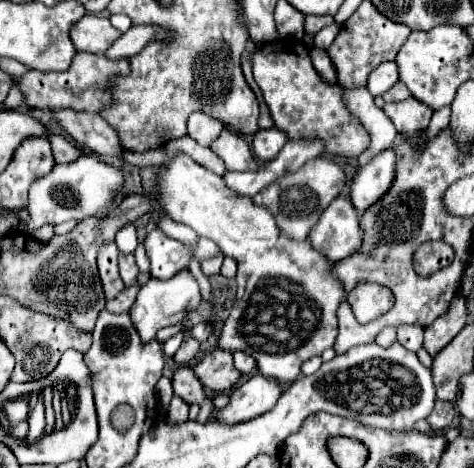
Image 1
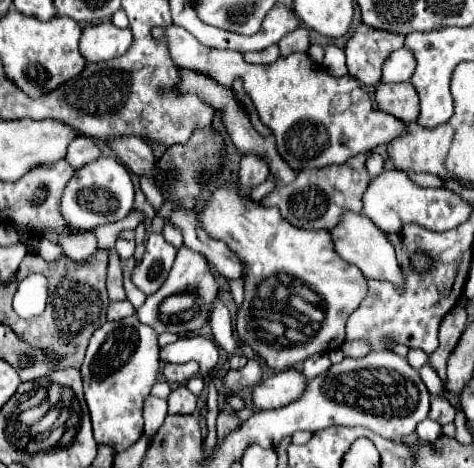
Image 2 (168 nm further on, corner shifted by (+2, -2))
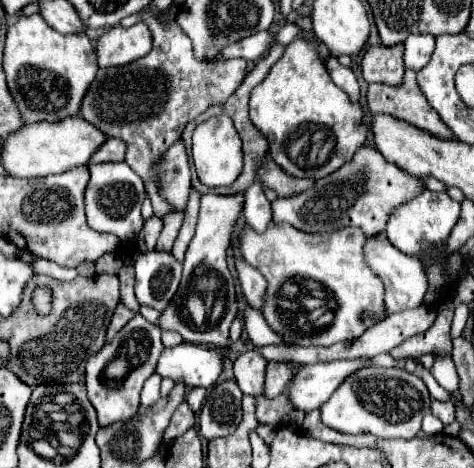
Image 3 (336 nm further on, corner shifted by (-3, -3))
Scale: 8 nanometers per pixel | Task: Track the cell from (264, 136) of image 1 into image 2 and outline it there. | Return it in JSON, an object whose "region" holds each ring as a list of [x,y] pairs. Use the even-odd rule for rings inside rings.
{"region":[[[245,155],[241,157],[241,165],[239,165],[239,179],[237,183],[241,185],[239,187],[239,195],[243,199],[251,199],[249,193],[253,187],[261,185],[265,179],[269,177],[269,167],[267,163],[261,159],[261,157],[255,157],[255,155]]]}

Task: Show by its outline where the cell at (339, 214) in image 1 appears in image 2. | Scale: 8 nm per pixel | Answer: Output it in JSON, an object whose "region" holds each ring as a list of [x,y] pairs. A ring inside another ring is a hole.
{"region":[[[347,211],[343,215],[341,223],[335,229],[331,229],[331,233],[333,233],[333,241],[335,241],[335,251],[341,255],[341,259],[345,259],[351,265],[357,265],[367,279],[389,281],[399,291],[403,291],[405,275],[403,275],[403,269],[399,267],[399,261],[395,257],[395,249],[389,243],[387,235],[383,231],[379,231],[379,227],[375,227],[375,223],[371,223],[371,219],[367,219],[367,215]]]}

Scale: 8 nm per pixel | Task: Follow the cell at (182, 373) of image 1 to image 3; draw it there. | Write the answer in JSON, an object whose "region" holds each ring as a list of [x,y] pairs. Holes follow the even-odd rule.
{"region":[[[182,402],[182,404],[178,406],[178,410],[172,414],[172,420],[170,420],[170,424],[168,424],[166,432],[164,432],[164,440],[166,440],[166,442],[168,442],[168,440],[174,440],[176,436],[180,436],[180,434],[184,434],[188,428],[192,428],[194,422],[196,422],[194,412],[190,410],[188,402]]]}

